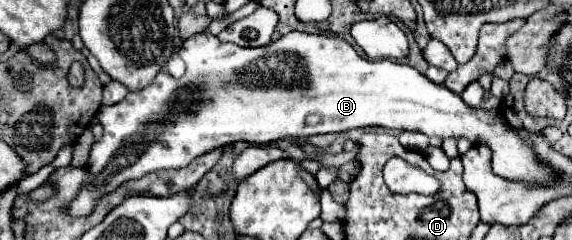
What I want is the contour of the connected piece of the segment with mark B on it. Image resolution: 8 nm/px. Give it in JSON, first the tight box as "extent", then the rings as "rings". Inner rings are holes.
{"extent":[69,32,553,216],"rings":[[[201,32],[201,34],[195,34],[195,36],[191,36],[191,38],[187,38],[185,42],[183,42],[183,46],[179,48],[179,52],[177,52],[177,56],[181,58],[181,60],[185,60],[185,64],[187,64],[187,70],[185,70],[185,74],[181,76],[181,78],[173,78],[165,68],[155,76],[155,80],[149,84],[149,86],[145,86],[145,88],[141,88],[141,90],[137,90],[137,92],[129,92],[125,98],[123,98],[123,102],[117,102],[117,104],[113,104],[113,106],[101,106],[101,110],[99,110],[99,114],[97,114],[97,118],[99,118],[99,122],[103,124],[103,138],[101,140],[97,140],[97,142],[93,142],[93,146],[91,146],[91,154],[89,154],[89,162],[87,162],[87,168],[89,168],[89,180],[87,180],[87,186],[81,190],[81,194],[69,204],[69,214],[73,214],[73,216],[81,216],[81,214],[89,214],[89,210],[93,210],[93,206],[95,206],[95,200],[101,196],[101,194],[105,194],[105,192],[109,192],[109,190],[115,190],[121,182],[125,182],[125,180],[129,180],[129,178],[141,178],[141,176],[145,176],[145,174],[149,174],[149,172],[157,172],[157,170],[163,170],[163,168],[185,168],[185,166],[189,166],[195,158],[199,158],[201,154],[205,154],[205,152],[211,152],[211,150],[215,150],[215,148],[221,148],[221,146],[225,146],[225,144],[231,144],[231,142],[237,142],[237,140],[245,140],[245,142],[251,142],[251,144],[269,144],[269,142],[275,142],[275,140],[281,140],[281,138],[305,138],[305,136],[315,136],[315,134],[327,134],[327,132],[343,132],[343,130],[349,130],[349,128],[359,128],[359,126],[385,126],[385,128],[399,128],[399,130],[419,130],[419,132],[423,132],[423,134],[427,134],[427,136],[441,136],[441,138],[469,138],[471,142],[479,142],[479,144],[489,144],[489,148],[493,150],[493,172],[495,174],[499,174],[499,176],[503,176],[503,178],[517,178],[517,182],[525,182],[525,184],[551,184],[553,182],[553,172],[549,170],[549,168],[545,168],[545,166],[541,166],[539,162],[537,162],[537,158],[535,158],[535,152],[533,152],[533,148],[527,144],[527,142],[523,142],[515,132],[513,132],[513,128],[505,122],[505,118],[501,118],[501,112],[499,110],[483,110],[483,108],[471,108],[471,106],[467,106],[463,100],[461,100],[461,96],[457,96],[457,94],[453,94],[453,92],[449,92],[445,86],[439,86],[439,84],[433,84],[427,76],[423,76],[421,72],[417,72],[415,68],[411,68],[411,66],[405,66],[405,64],[397,64],[397,62],[391,62],[391,60],[365,60],[365,58],[361,58],[359,54],[357,54],[357,50],[351,46],[351,44],[347,44],[343,38],[337,38],[337,36],[317,36],[317,34],[305,34],[305,32],[289,32],[289,34],[285,34],[285,36],[281,36],[279,40],[275,40],[275,42],[271,42],[271,44],[267,44],[267,46],[261,46],[261,48],[241,48],[241,46],[235,46],[235,44],[227,44],[227,42],[219,42],[213,34],[209,34],[209,32]],[[275,52],[295,52],[295,54],[299,54],[301,58],[303,58],[303,68],[305,68],[305,76],[299,77],[300,82],[297,80],[298,77],[295,77],[290,83],[290,85],[285,85],[279,83],[279,81],[276,81],[277,83],[272,83],[272,79],[266,80],[266,79],[261,79],[260,81],[249,81],[247,79],[247,75],[251,70],[253,70],[253,62],[257,60],[257,58],[263,58],[263,56],[269,56],[269,54],[275,54]],[[231,84],[239,84],[239,100],[231,100],[231,102],[227,102],[225,100],[225,104],[221,102],[215,102],[215,100],[211,100],[211,102],[203,102],[203,96],[205,94],[229,94],[229,92],[215,92],[215,88],[231,88]],[[183,86],[197,86],[197,88],[201,88],[201,92],[203,92],[203,96],[201,96],[201,102],[199,102],[199,106],[197,108],[193,108],[191,112],[193,112],[193,128],[163,128],[163,126],[157,126],[157,128],[151,128],[149,124],[167,124],[167,122],[171,122],[173,120],[173,116],[175,114],[171,114],[171,104],[173,104],[173,96],[175,96],[175,92],[179,90],[179,88],[183,88]]]}

